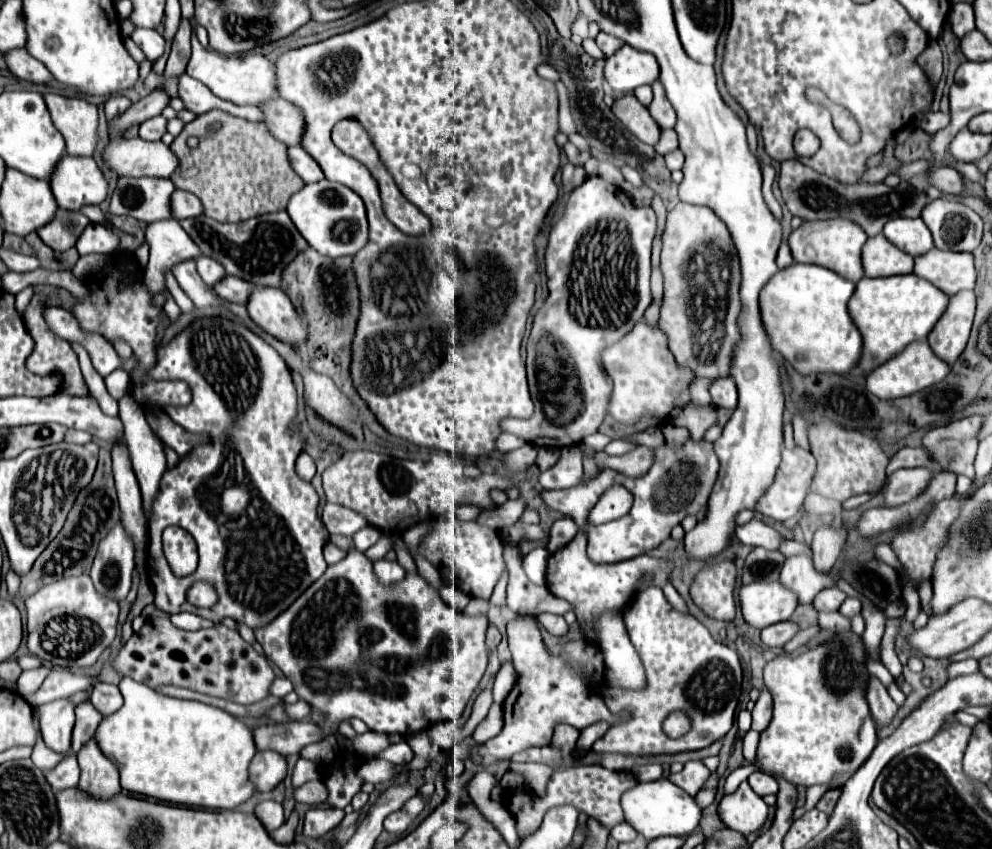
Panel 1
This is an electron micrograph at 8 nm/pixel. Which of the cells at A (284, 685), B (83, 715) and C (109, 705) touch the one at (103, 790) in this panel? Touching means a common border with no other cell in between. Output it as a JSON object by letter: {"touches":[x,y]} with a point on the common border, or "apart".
{"A":"apart","B":{"touches":[84,743]},"C":"apart"}

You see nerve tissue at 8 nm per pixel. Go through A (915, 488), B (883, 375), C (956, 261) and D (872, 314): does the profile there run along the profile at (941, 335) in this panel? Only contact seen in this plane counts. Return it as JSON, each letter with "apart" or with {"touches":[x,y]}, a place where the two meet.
{"A":"apart","B":{"touches":[936,354]},"C":{"touches":[961,290]},"D":{"touches":[939,318]}}

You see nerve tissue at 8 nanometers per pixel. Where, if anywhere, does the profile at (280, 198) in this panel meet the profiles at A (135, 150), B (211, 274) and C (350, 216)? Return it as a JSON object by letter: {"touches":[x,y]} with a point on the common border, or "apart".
{"A":{"touches":[177,157]},"B":"apart","C":{"touches":[293,194]}}

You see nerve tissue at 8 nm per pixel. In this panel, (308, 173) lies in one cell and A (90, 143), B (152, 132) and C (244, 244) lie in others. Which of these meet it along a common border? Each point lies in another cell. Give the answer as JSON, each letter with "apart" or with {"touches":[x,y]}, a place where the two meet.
{"A":"apart","B":"apart","C":"apart"}

